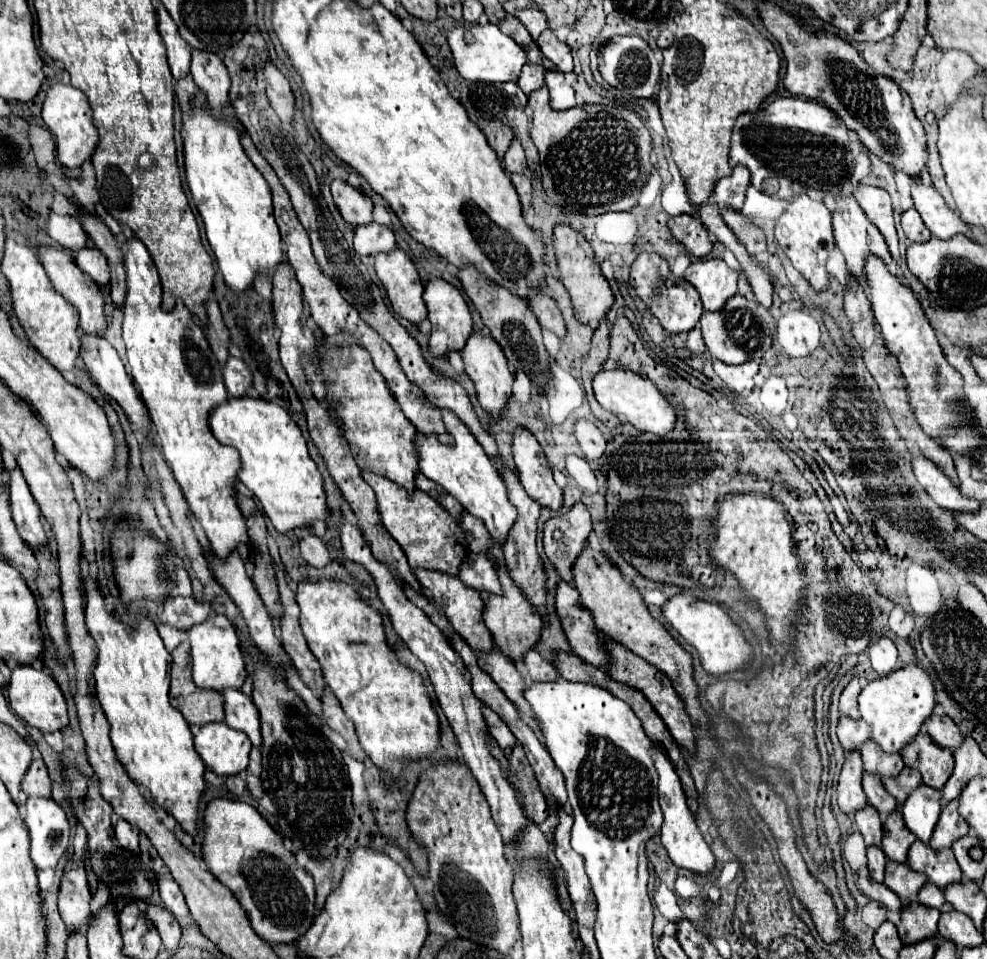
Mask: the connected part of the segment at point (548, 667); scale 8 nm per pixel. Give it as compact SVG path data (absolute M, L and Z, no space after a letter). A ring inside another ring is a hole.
M529 651L525 655L525 665L529 669L529 675L533 681L557 681L559 675L557 675L557 669L553 667L551 661L543 659L537 651Z

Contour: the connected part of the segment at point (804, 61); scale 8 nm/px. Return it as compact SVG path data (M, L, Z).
M759 3L759 13L767 31L781 43L787 59L787 73L783 79L785 89L791 95L803 95L825 103L847 129L855 131L861 143L885 161L891 169L907 173L911 179L919 179L927 167L929 151L921 121L915 117L909 97L889 77L877 75L853 45L833 35L815 35L803 29L799 21L787 15L773 3Z

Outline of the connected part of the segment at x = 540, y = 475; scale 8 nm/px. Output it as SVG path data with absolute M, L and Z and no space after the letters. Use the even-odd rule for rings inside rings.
M517 429L513 435L513 457L519 471L519 481L527 495L539 505L557 511L563 505L563 491L557 487L547 457L537 443L537 439L525 431Z

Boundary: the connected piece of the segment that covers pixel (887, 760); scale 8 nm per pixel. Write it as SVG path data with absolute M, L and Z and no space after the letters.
M873 739L865 741L865 747L861 747L861 757L865 763L865 771L877 773L881 777L895 777L903 769L901 755L899 753L885 755L885 751L881 751L881 747L873 743Z

